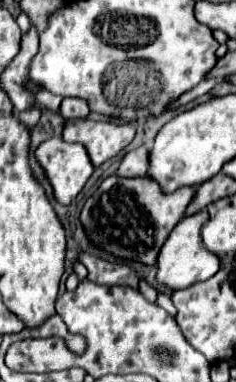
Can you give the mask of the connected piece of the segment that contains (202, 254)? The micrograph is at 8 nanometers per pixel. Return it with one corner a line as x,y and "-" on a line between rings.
201,210
193,216
185,216
185,220
181,220
181,224
177,224
177,228
173,228
173,232
165,240
165,244
161,246
161,252
157,256
155,280
161,286
165,286
169,290
181,290
181,288
187,288
189,284
211,278
219,270
219,258
213,252
209,252
201,240
201,228
207,222
207,218
209,218
207,210

